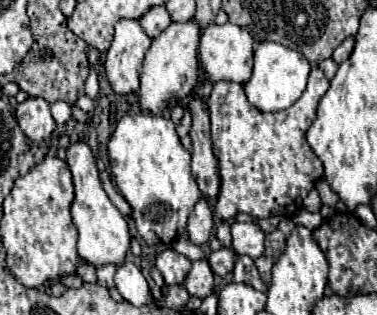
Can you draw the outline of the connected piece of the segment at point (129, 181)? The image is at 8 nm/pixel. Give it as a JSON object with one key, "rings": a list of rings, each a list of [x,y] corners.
{"rings":[[[128,113],[118,121],[108,141],[108,155],[116,187],[130,203],[136,229],[144,241],[168,245],[178,237],[186,239],[188,215],[202,193],[190,175],[190,151],[182,147],[174,123],[162,115]]]}

